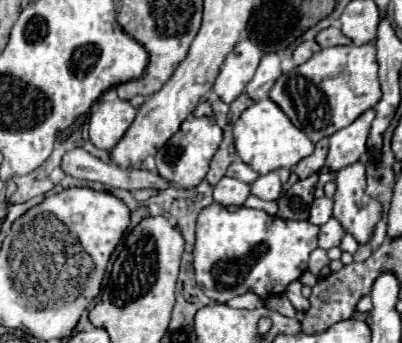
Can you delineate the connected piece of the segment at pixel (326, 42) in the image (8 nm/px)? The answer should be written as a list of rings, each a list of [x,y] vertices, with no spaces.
[[[327,27],[315,35],[315,41],[321,47],[333,47],[333,45],[351,45],[351,39],[347,39],[341,29],[337,27]]]

